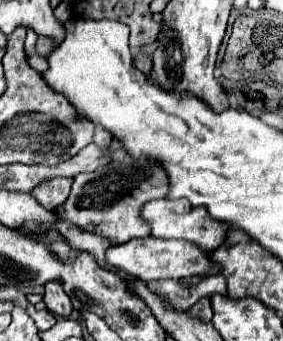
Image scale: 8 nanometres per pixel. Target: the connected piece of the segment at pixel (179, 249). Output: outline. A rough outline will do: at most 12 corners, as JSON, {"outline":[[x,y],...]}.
{"outline":[[157,237],[109,247],[105,261],[141,281],[219,269],[199,247]]}

